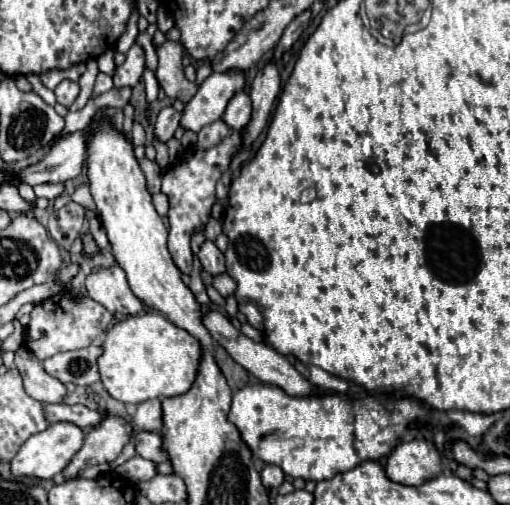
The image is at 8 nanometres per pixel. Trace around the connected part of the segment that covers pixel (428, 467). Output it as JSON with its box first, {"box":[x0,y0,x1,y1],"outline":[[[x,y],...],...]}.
{"box":[386,438,440,486],"outline":[[[426,438],[398,444],[386,460],[386,476],[404,486],[422,486],[440,474],[440,452]]]}

